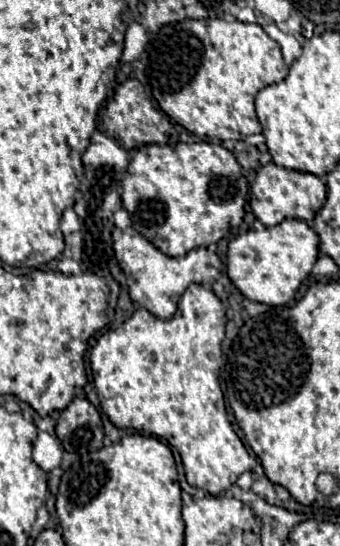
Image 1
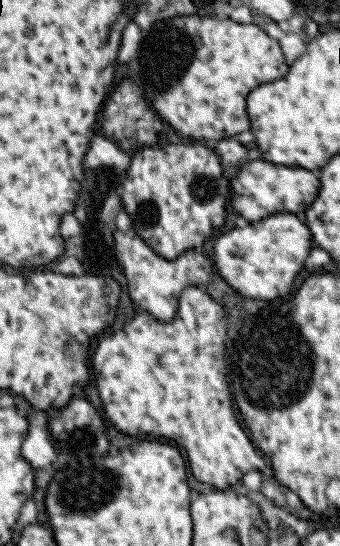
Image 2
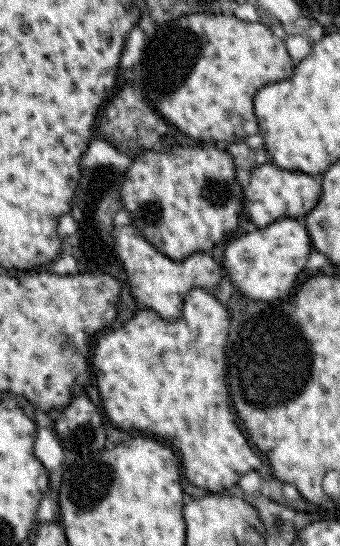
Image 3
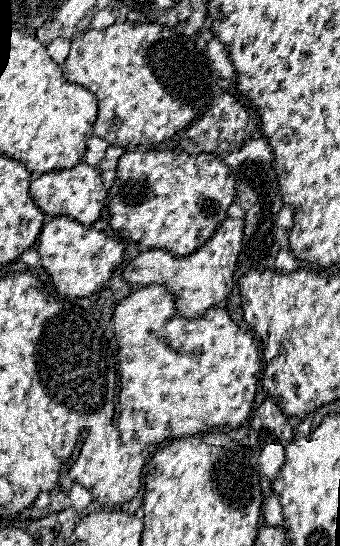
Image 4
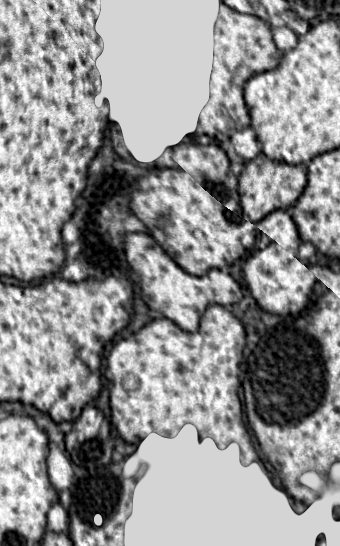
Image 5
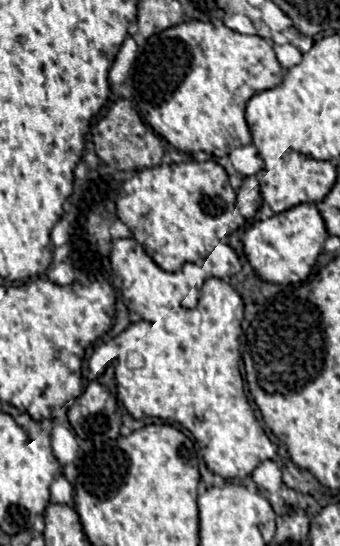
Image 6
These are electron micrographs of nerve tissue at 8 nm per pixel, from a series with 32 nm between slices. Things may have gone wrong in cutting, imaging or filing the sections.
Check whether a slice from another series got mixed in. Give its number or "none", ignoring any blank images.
none

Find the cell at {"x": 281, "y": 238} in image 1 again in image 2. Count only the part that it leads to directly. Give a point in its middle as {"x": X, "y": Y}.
{"x": 258, "y": 261}

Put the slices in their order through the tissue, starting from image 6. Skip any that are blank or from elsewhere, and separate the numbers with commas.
6, 5, 4, 3, 2, 1

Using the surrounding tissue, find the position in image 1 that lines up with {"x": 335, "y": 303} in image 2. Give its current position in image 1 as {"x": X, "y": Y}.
{"x": 337, "y": 309}

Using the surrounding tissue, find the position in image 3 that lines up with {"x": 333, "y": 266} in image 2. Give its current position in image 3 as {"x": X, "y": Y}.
{"x": 331, "y": 270}

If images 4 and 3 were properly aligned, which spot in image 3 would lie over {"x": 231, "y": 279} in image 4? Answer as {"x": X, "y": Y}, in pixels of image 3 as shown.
{"x": 132, "y": 282}

